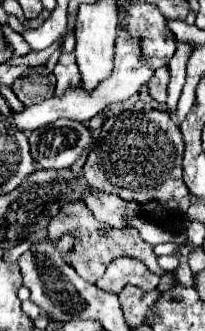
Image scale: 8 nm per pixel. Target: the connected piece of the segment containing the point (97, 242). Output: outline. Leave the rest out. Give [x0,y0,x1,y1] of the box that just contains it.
[49,202,165,284]

